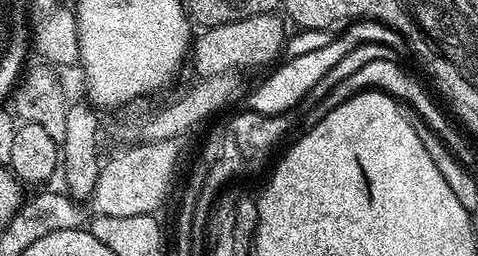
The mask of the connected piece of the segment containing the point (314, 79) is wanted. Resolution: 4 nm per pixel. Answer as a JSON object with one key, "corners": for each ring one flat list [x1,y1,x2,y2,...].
{"corners":[[374,19,349,23,343,31,334,34,330,45,323,46,322,49,311,50,310,53,303,54,302,57,294,57,293,59,285,58,279,66,272,69,277,69,277,71,269,70,267,72,269,75,266,76,249,95,247,92,247,110,257,111,259,115,283,116,285,113,288,113,291,107,298,106,300,99,301,101,307,100,310,89,312,89,342,57,345,57,346,53,350,53,352,49,356,49,363,43,377,43,378,45,389,46,390,49,397,53,403,52,406,47,404,38,402,38,395,29,388,27,384,23,378,23]]}

